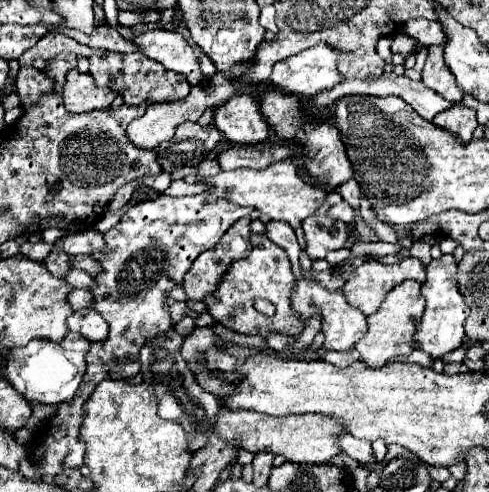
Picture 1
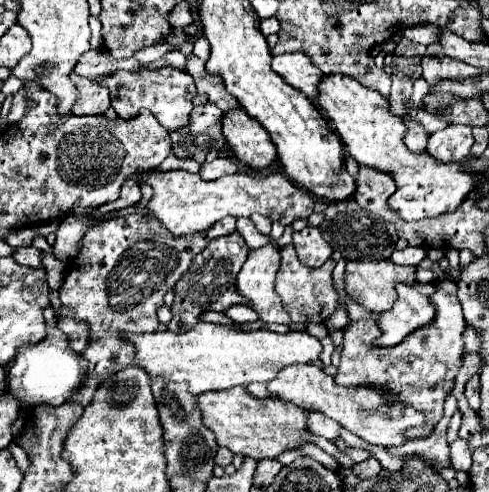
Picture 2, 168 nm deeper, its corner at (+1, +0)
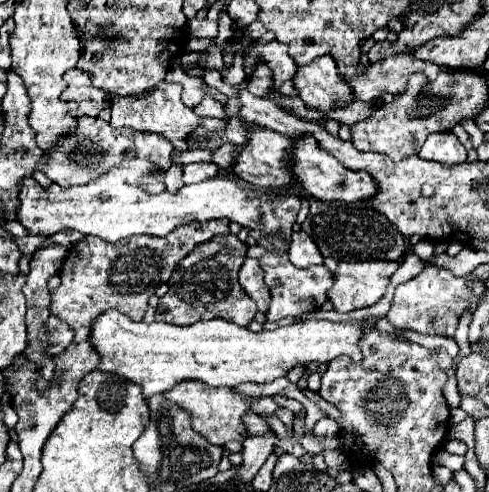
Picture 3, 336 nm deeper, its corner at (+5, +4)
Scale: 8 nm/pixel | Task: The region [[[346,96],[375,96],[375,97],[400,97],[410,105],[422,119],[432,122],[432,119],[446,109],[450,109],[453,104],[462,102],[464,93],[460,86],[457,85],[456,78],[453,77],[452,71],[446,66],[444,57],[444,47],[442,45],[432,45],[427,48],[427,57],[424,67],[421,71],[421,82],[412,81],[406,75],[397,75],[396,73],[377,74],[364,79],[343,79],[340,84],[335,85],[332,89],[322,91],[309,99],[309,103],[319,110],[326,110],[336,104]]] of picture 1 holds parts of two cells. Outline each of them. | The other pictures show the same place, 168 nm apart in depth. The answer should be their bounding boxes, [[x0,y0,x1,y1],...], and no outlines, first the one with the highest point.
[[421,45,464,104],[309,72,453,122]]

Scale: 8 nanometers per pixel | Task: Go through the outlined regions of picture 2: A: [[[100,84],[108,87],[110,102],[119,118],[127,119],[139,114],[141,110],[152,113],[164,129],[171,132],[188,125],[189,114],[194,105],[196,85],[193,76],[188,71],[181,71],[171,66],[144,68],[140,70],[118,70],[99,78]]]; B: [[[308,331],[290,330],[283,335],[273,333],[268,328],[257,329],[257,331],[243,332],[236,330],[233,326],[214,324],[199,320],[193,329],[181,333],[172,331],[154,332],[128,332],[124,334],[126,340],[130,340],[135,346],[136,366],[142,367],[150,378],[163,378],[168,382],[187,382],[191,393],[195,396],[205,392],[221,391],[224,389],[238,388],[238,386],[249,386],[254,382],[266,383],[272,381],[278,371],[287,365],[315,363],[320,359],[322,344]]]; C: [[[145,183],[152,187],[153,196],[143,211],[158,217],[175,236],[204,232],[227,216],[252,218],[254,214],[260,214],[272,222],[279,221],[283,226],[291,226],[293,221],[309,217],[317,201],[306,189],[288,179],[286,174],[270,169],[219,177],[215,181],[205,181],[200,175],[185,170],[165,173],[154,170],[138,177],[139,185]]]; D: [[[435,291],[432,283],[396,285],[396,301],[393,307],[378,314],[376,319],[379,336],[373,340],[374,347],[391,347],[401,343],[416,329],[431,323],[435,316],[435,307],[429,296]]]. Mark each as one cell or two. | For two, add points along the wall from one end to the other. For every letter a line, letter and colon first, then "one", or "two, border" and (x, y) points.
A: one
B: one
C: one
D: one

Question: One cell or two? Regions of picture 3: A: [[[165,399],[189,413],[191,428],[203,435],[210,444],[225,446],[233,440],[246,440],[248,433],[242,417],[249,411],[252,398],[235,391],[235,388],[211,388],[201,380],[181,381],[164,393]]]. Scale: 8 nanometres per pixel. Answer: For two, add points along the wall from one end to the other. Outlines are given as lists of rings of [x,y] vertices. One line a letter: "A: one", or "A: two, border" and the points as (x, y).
A: one

